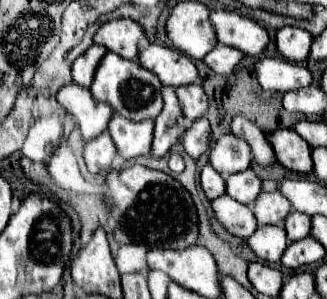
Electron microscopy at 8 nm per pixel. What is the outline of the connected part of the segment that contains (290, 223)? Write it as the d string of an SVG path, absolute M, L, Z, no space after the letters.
M291 212L285 220L285 230L291 242L301 240L305 236L309 236L311 232L311 216L309 214L301 214L301 212Z

